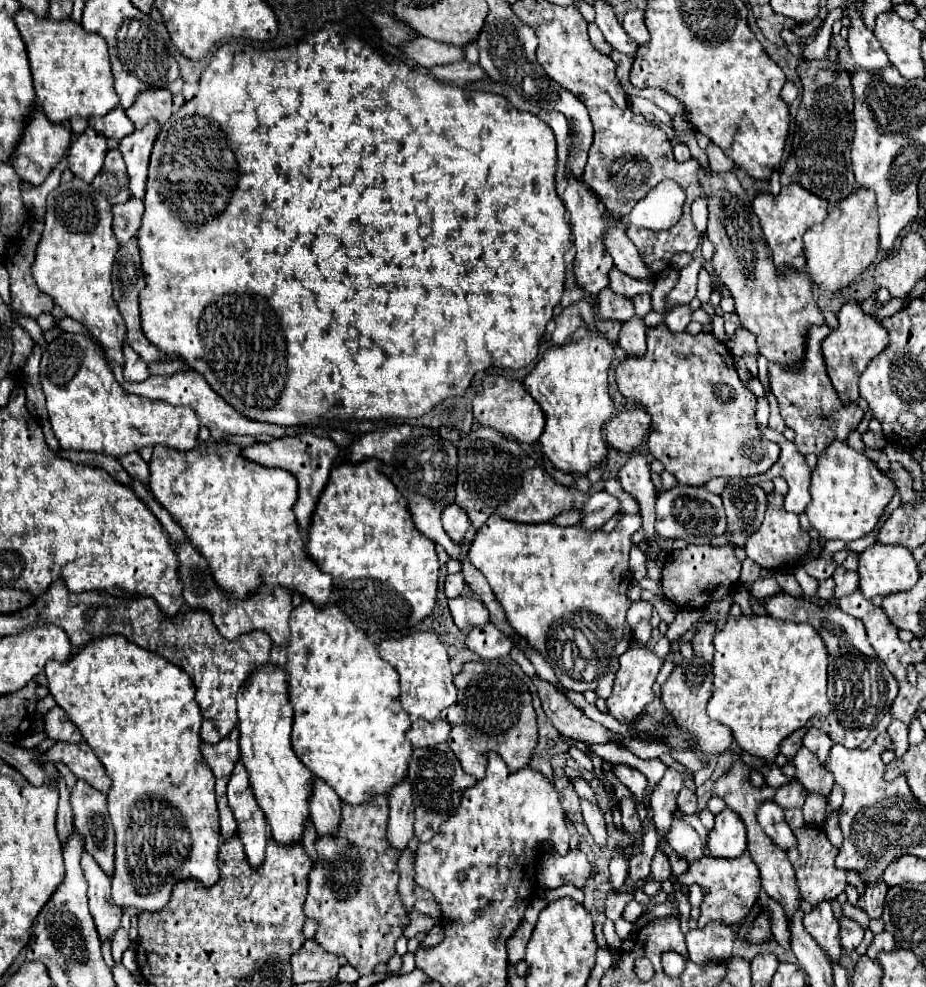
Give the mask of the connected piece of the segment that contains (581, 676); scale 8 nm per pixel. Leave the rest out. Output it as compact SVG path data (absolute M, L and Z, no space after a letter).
M635 514L635 516L621 516L617 520L617 526L611 534L605 534L605 532L593 532L593 534L573 534L573 526L555 526L551 522L543 522L543 524L515 524L511 520L505 520L505 518L499 518L499 516L491 516L485 526L477 532L471 548L469 548L469 560L471 564L487 578L495 598L499 600L505 616L507 616L507 622L509 626L521 636L525 638L535 650L539 650L543 654L543 658L551 664L551 668L555 670L555 676L557 680L567 688L567 690L573 690L573 692L585 692L585 690L593 690L597 696L601 698L607 698L611 696L611 688L613 688L613 680L615 680L615 674L619 670L619 656L631 646L631 634L629 630L625 628L627 622L625 622L625 614L631 606L629 598L627 598L627 588L629 588L629 582L631 582L631 576L629 576L629 550L631 550L631 534L637 532L641 528L641 518Z

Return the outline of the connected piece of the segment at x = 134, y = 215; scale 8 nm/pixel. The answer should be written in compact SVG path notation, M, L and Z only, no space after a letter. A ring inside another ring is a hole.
M137 198L113 206L113 232L121 244L127 238L131 240L131 236L137 236L137 230L141 226L141 216L143 216L143 202Z

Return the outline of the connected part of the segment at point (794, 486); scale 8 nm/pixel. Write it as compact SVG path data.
M759 428L759 430L769 440L773 440L781 446L781 456L773 464L771 470L767 470L761 476L749 478L745 482L747 484L759 484L763 480L773 480L777 476L785 478L787 484L789 484L789 492L785 496L785 510L801 514L805 510L805 506L809 504L809 480L811 480L811 470L805 462L805 456L801 456L799 450L795 450L795 444L785 440L783 434L771 430L771 428Z

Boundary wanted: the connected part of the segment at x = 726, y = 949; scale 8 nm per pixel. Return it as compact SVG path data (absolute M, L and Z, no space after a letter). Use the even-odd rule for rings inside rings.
M713 922L703 930L689 930L685 934L689 958L705 966L707 962L723 964L733 956L733 944L739 938L739 932L733 926L725 926L721 922Z

